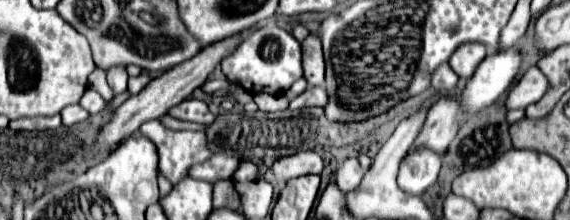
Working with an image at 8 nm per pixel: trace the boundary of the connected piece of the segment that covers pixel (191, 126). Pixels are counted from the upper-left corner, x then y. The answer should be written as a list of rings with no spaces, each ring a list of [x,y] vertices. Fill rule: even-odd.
[[[169,115],[162,116],[159,120],[161,120],[167,128],[171,128],[172,130],[203,131],[206,129],[205,125],[178,120]]]

